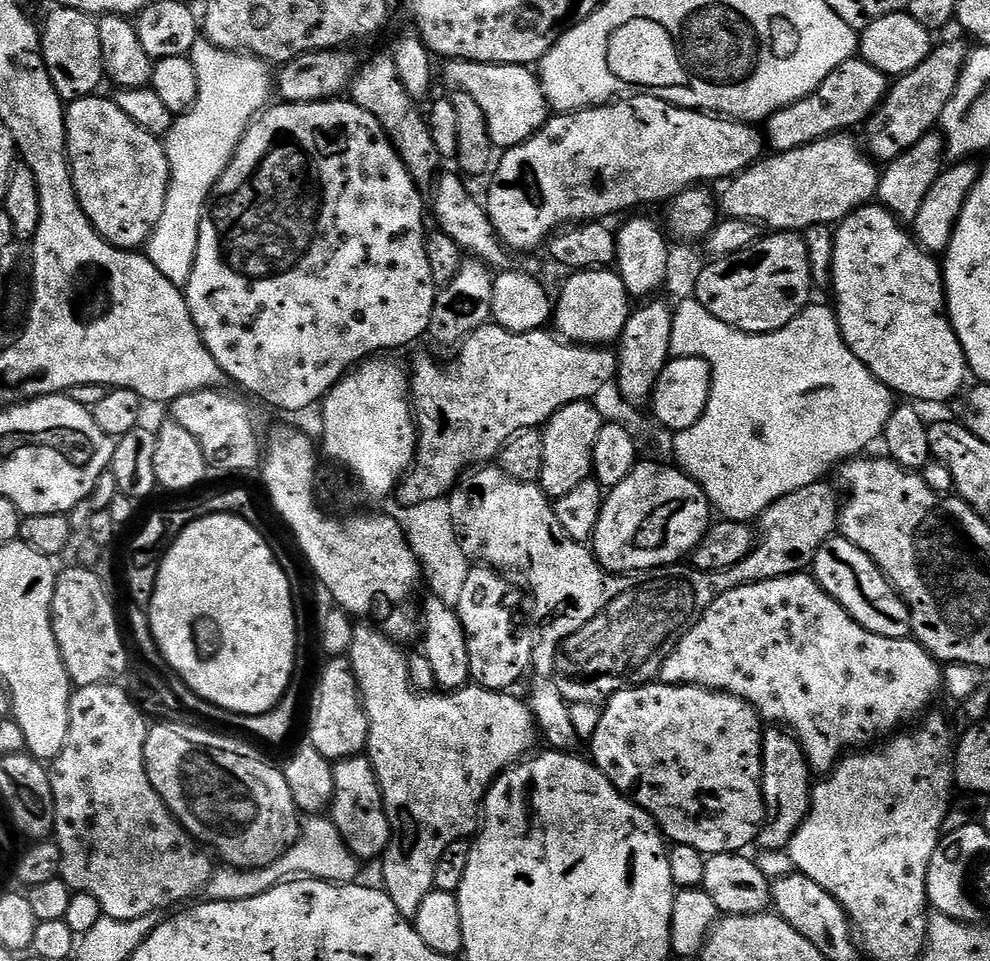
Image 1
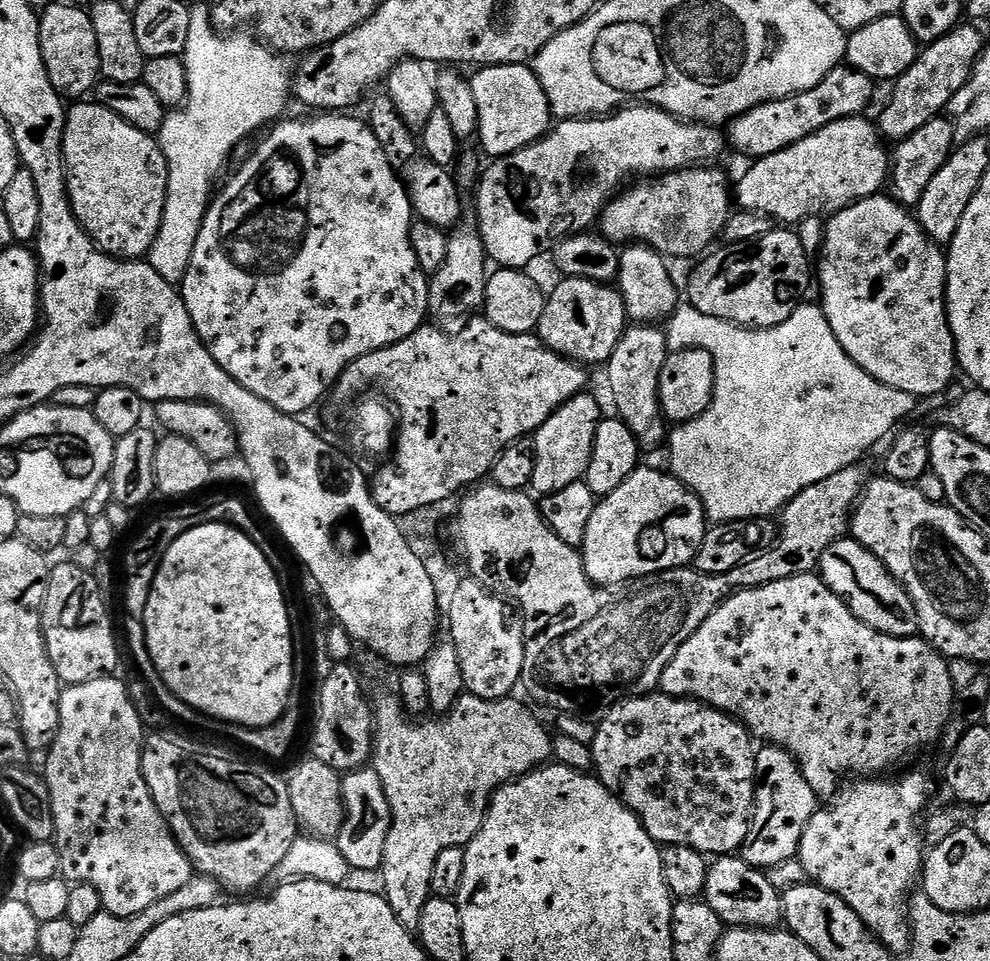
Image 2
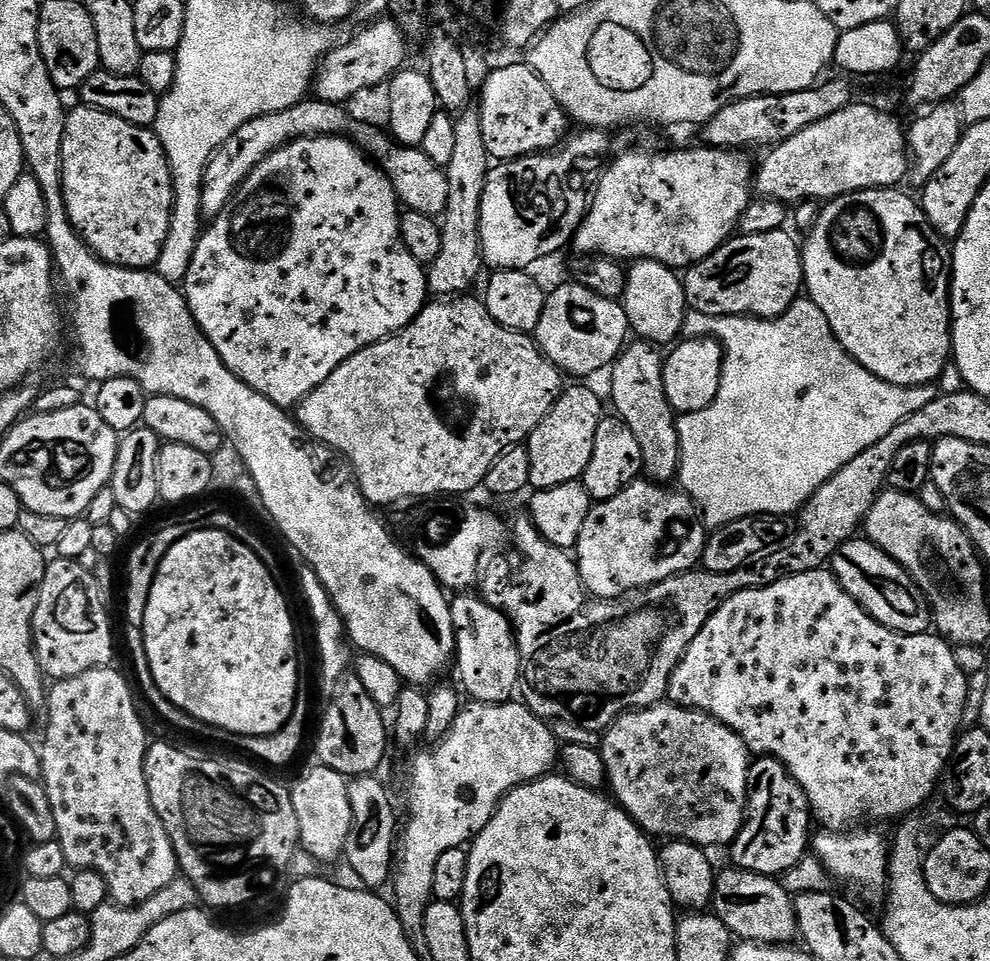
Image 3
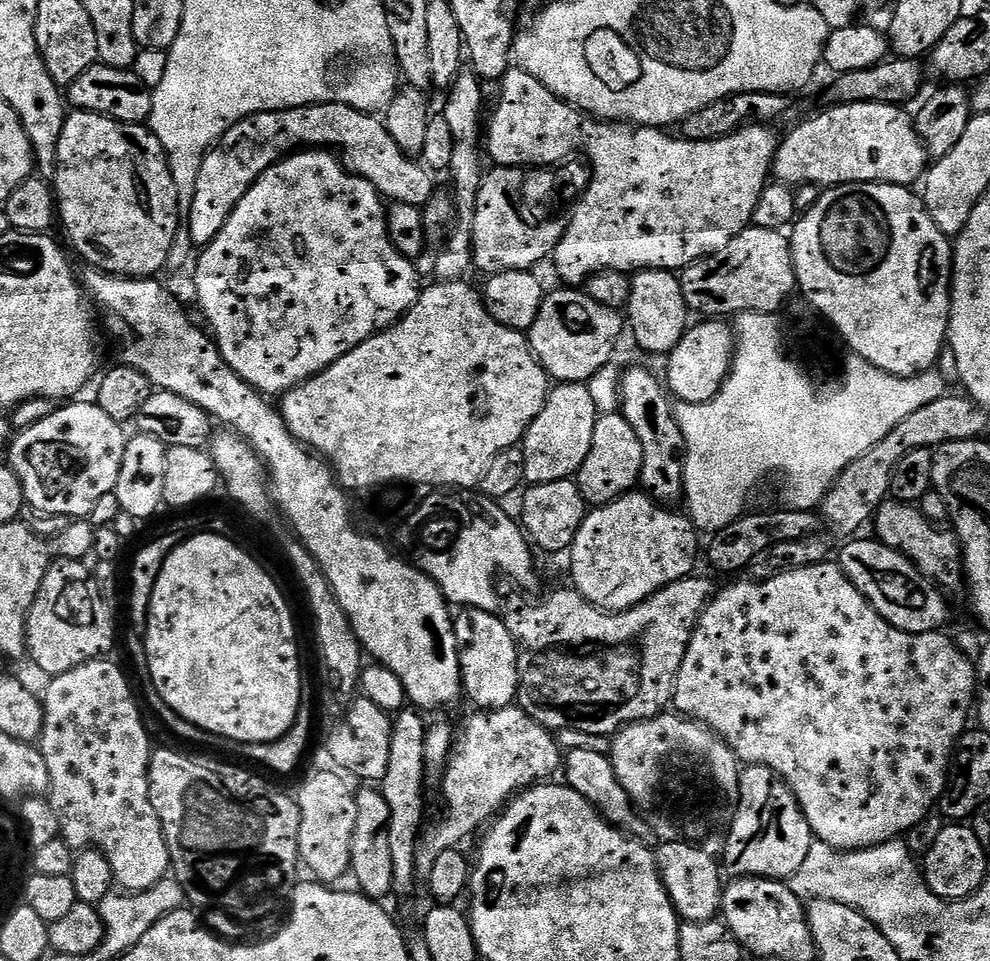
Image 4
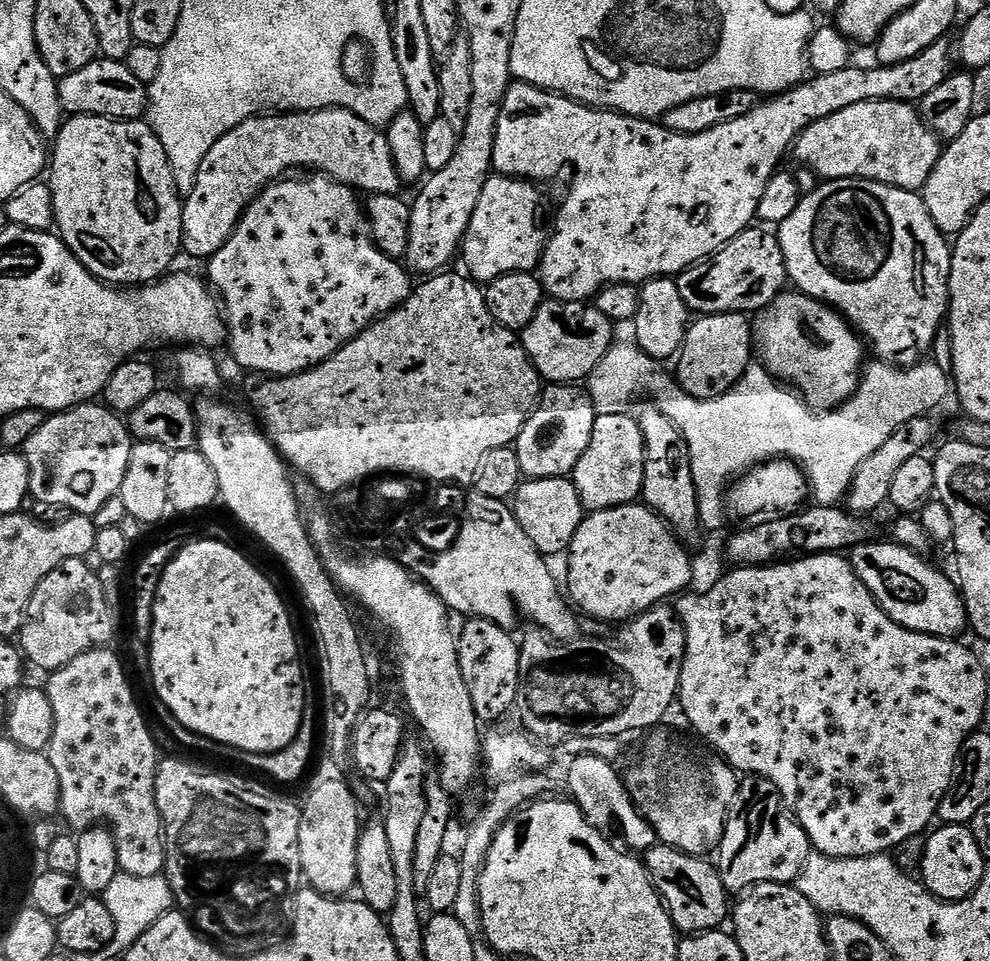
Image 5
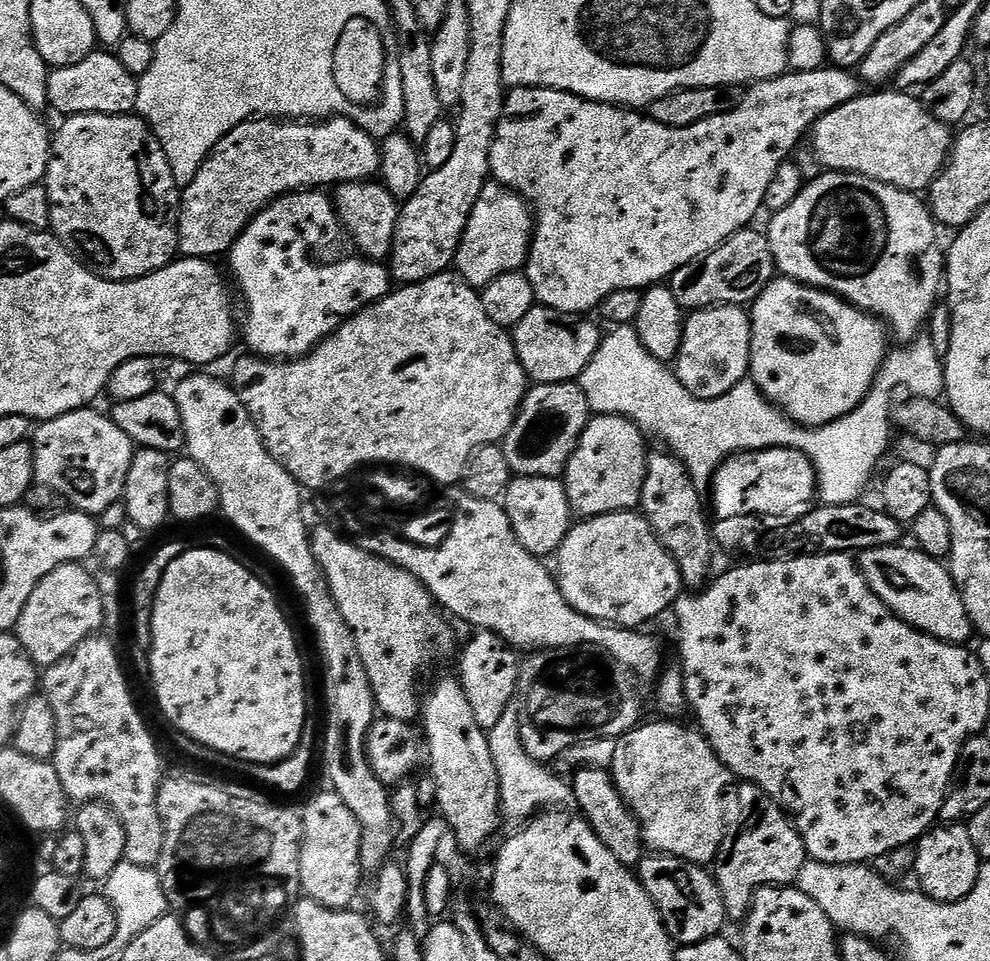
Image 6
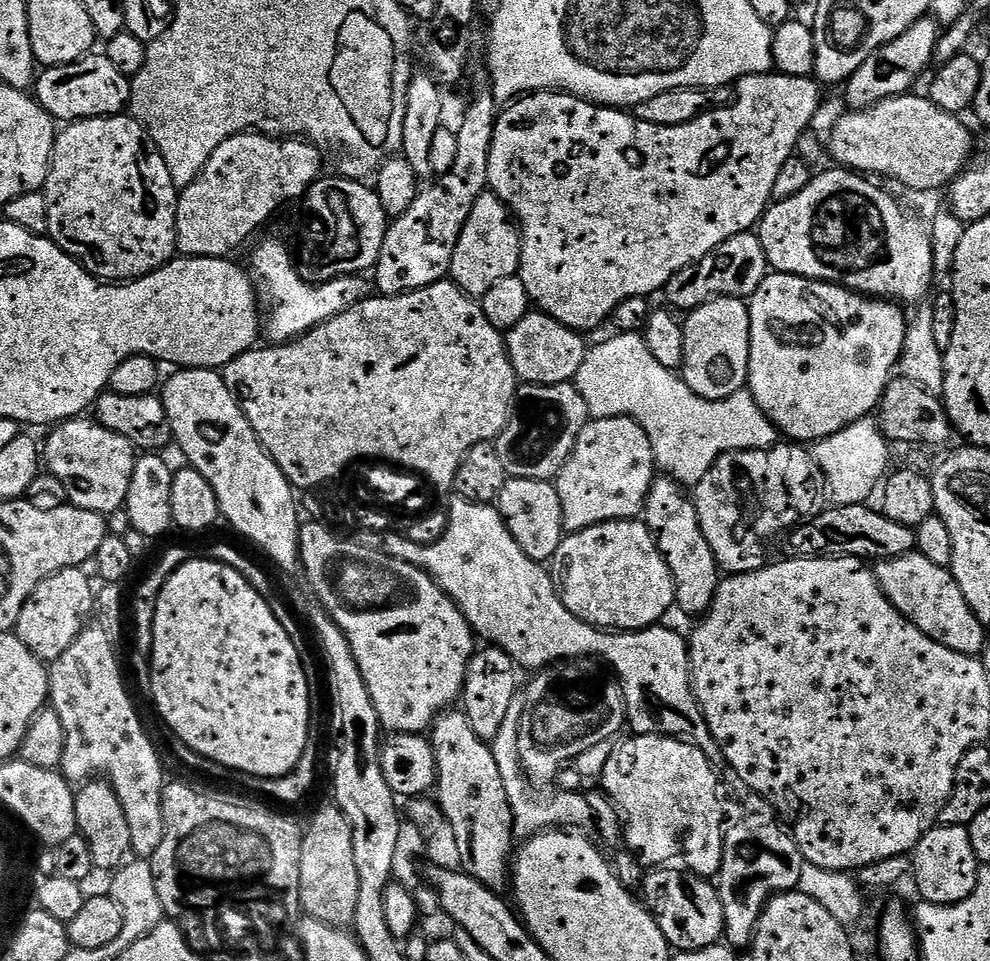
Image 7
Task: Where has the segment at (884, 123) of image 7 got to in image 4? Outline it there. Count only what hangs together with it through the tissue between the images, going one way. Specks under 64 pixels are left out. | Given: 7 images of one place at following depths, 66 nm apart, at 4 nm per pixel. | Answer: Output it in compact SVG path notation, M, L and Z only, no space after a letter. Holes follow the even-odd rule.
M862 102L861 104L837 103L836 108L828 108L809 120L804 120L792 133L786 135L780 141L780 147L776 149L776 159L772 162L772 176L781 185L797 186L801 184L819 185L821 189L834 188L837 184L903 184L912 186L923 177L930 164L928 151L924 149L924 143L920 141L920 135L916 133L916 125L911 115L904 113L905 109L898 104L879 104L878 102Z

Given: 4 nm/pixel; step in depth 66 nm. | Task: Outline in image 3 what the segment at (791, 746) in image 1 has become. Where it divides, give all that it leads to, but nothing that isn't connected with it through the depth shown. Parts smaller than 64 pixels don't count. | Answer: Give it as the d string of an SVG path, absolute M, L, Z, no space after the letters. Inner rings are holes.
M761 756L749 763L748 791L744 825L736 841L730 845L731 863L754 874L783 877L784 872L797 864L810 848L808 827L814 824L814 816L806 794L783 762L772 756Z

